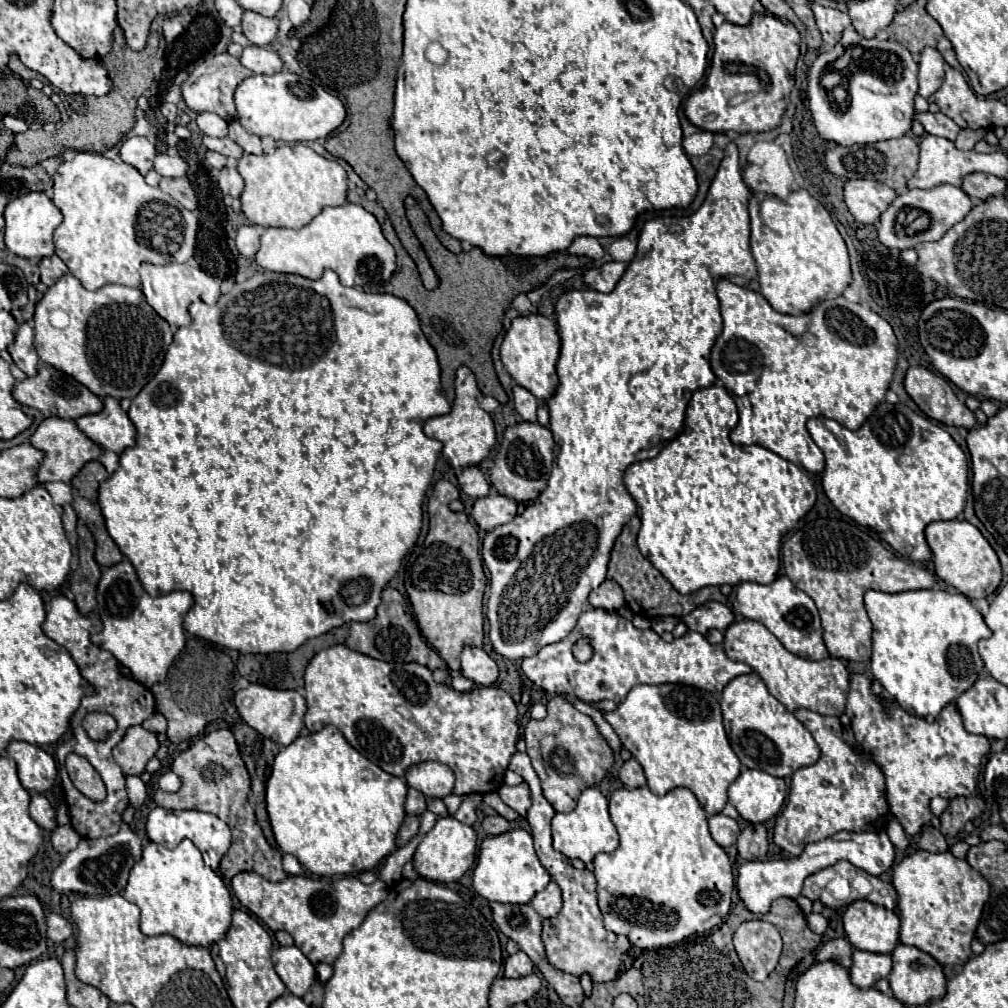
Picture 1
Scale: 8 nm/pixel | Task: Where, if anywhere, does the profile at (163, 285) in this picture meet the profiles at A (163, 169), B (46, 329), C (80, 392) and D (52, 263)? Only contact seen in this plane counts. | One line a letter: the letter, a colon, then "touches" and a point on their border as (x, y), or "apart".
A: apart
B: touches (155, 310)
C: apart
D: apart

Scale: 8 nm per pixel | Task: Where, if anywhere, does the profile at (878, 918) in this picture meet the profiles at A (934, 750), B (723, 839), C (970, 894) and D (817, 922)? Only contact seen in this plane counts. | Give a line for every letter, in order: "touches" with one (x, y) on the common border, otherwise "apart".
A: apart
B: apart
C: touches (899, 926)
D: apart

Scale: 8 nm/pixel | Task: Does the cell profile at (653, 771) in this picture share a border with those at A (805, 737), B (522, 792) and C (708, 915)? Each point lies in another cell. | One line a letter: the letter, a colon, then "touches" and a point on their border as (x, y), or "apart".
A: touches (726, 732)
B: apart
C: touches (684, 788)

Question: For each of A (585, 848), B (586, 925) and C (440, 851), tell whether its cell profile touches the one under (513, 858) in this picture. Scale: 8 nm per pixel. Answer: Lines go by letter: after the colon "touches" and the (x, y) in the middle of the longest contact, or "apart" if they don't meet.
A: apart
B: touches (538, 857)
C: touches (475, 861)

